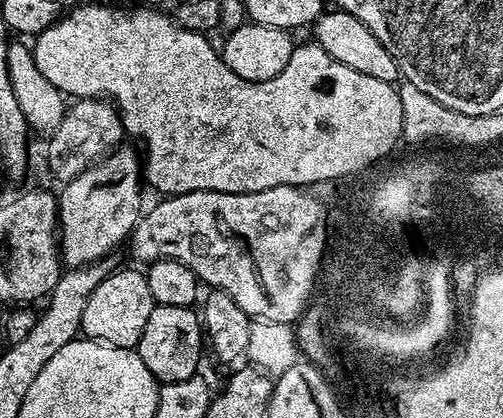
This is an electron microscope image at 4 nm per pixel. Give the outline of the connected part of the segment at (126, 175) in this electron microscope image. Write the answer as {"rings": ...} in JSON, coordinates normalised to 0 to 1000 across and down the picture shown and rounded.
{"rings":[[[235,349],[163,407],[117,459],[117,600],[131,644],[207,622],[223,593],[258,572],[284,510],[284,392],[276,364]]]}

